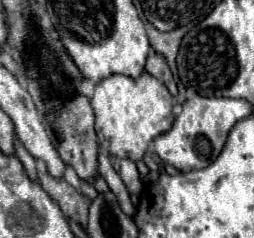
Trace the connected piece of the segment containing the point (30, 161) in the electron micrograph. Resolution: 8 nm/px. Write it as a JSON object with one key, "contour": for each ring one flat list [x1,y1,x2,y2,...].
{"contour":[[16,141,16,157,22,161,26,175,28,175,34,183,38,183,38,175,36,175,36,169,34,169,34,157,22,147,20,141]]}

